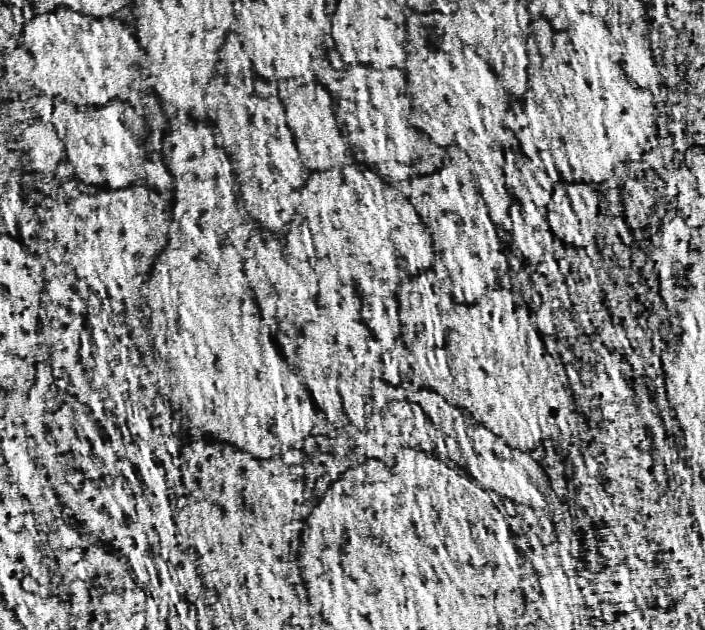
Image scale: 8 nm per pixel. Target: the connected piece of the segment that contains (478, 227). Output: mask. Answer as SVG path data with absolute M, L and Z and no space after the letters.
M454 148L448 152L440 170L428 176L412 178L410 206L436 238L436 274L448 294L464 306L478 304L506 270L506 250L500 242L498 224L490 218L486 202L480 196L468 156L460 148Z

